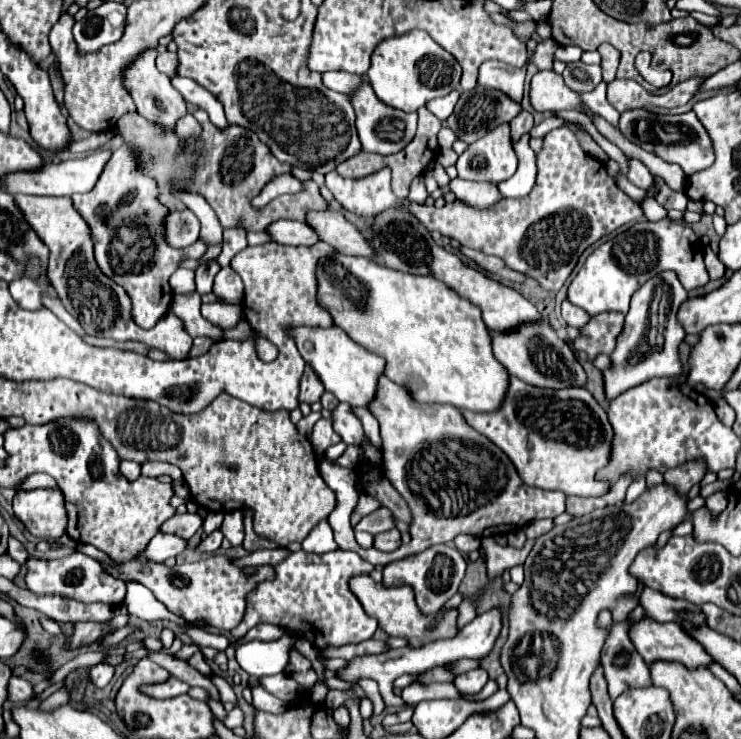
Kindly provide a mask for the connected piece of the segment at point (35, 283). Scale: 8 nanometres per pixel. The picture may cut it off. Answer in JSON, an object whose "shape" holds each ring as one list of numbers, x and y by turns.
{"shape":[[26,274,24,278,10,282,10,294,26,310,42,308,42,290,54,290,54,288,50,288,46,280,30,280]]}

